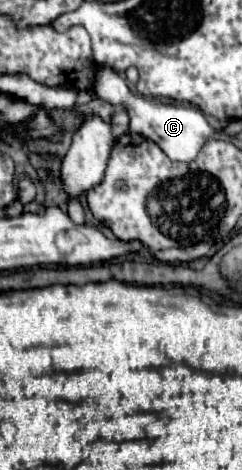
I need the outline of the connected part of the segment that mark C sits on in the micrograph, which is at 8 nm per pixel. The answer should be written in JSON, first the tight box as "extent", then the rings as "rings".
{"extent":[94,67,214,161],"rings":[[[100,67],[100,71],[96,73],[94,91],[100,99],[116,107],[120,105],[130,117],[130,131],[146,139],[152,139],[172,161],[192,161],[202,149],[202,145],[214,133],[214,129],[208,125],[206,117],[198,111],[198,108],[183,102],[164,103],[152,97],[142,97],[138,93],[132,95],[126,81],[108,67]]]}

